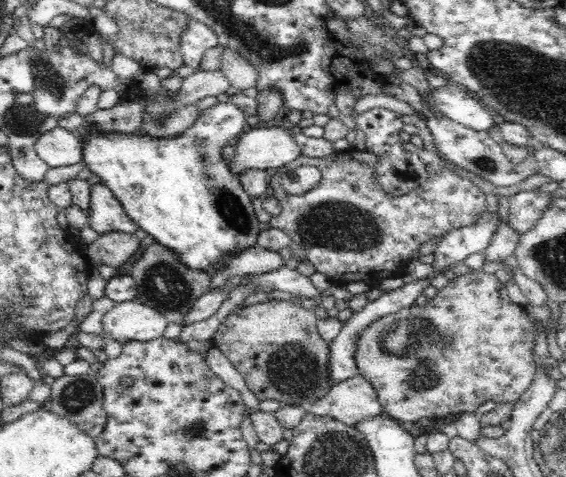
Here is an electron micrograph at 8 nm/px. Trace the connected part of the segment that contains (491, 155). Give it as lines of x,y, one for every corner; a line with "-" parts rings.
428,114
426,118
426,125
433,135
432,148
434,151
437,151
453,166
470,171
477,177
490,181
493,185
499,187
515,185
538,172
538,163
532,154
522,162
513,164
513,161
501,150
501,145
489,136
489,132
475,131
460,123
455,123
448,117
439,118
431,114

